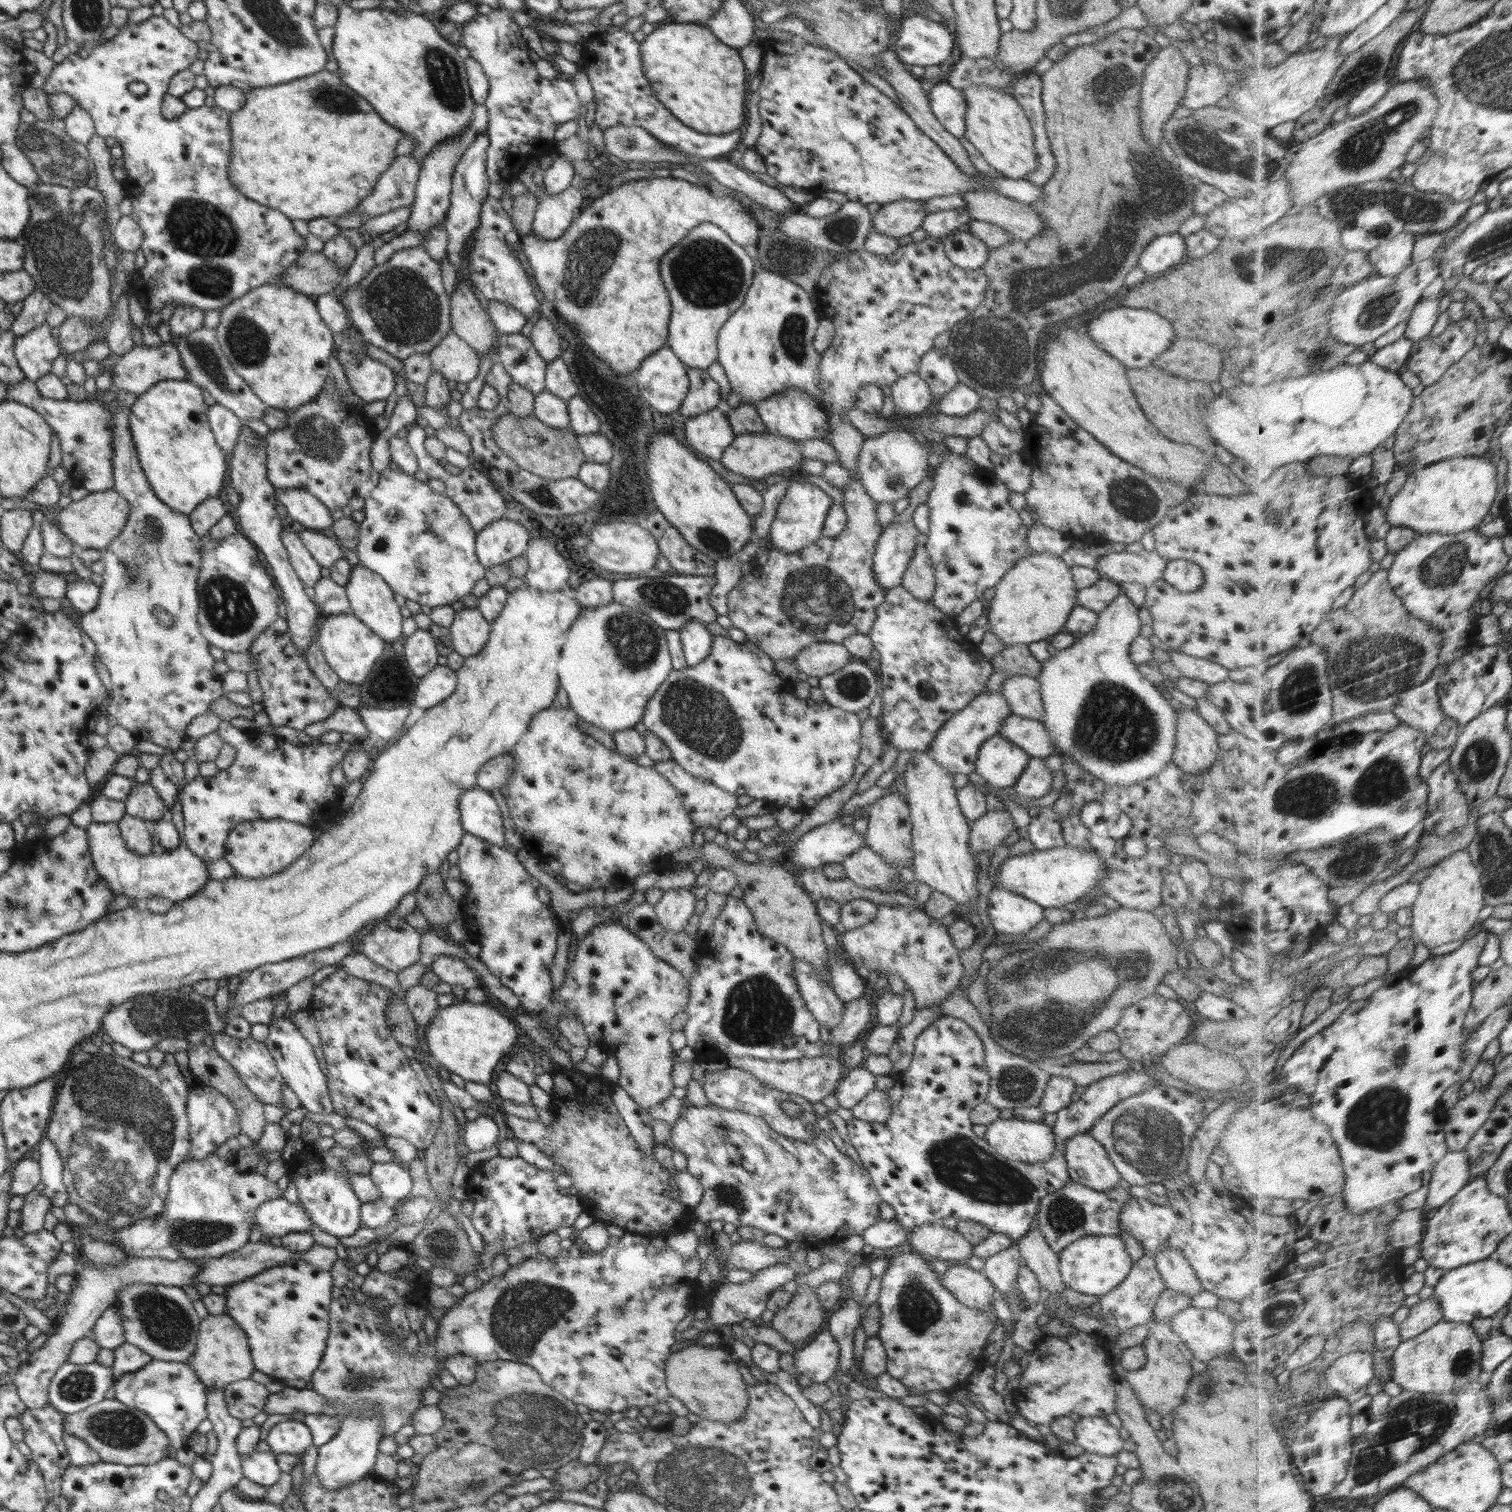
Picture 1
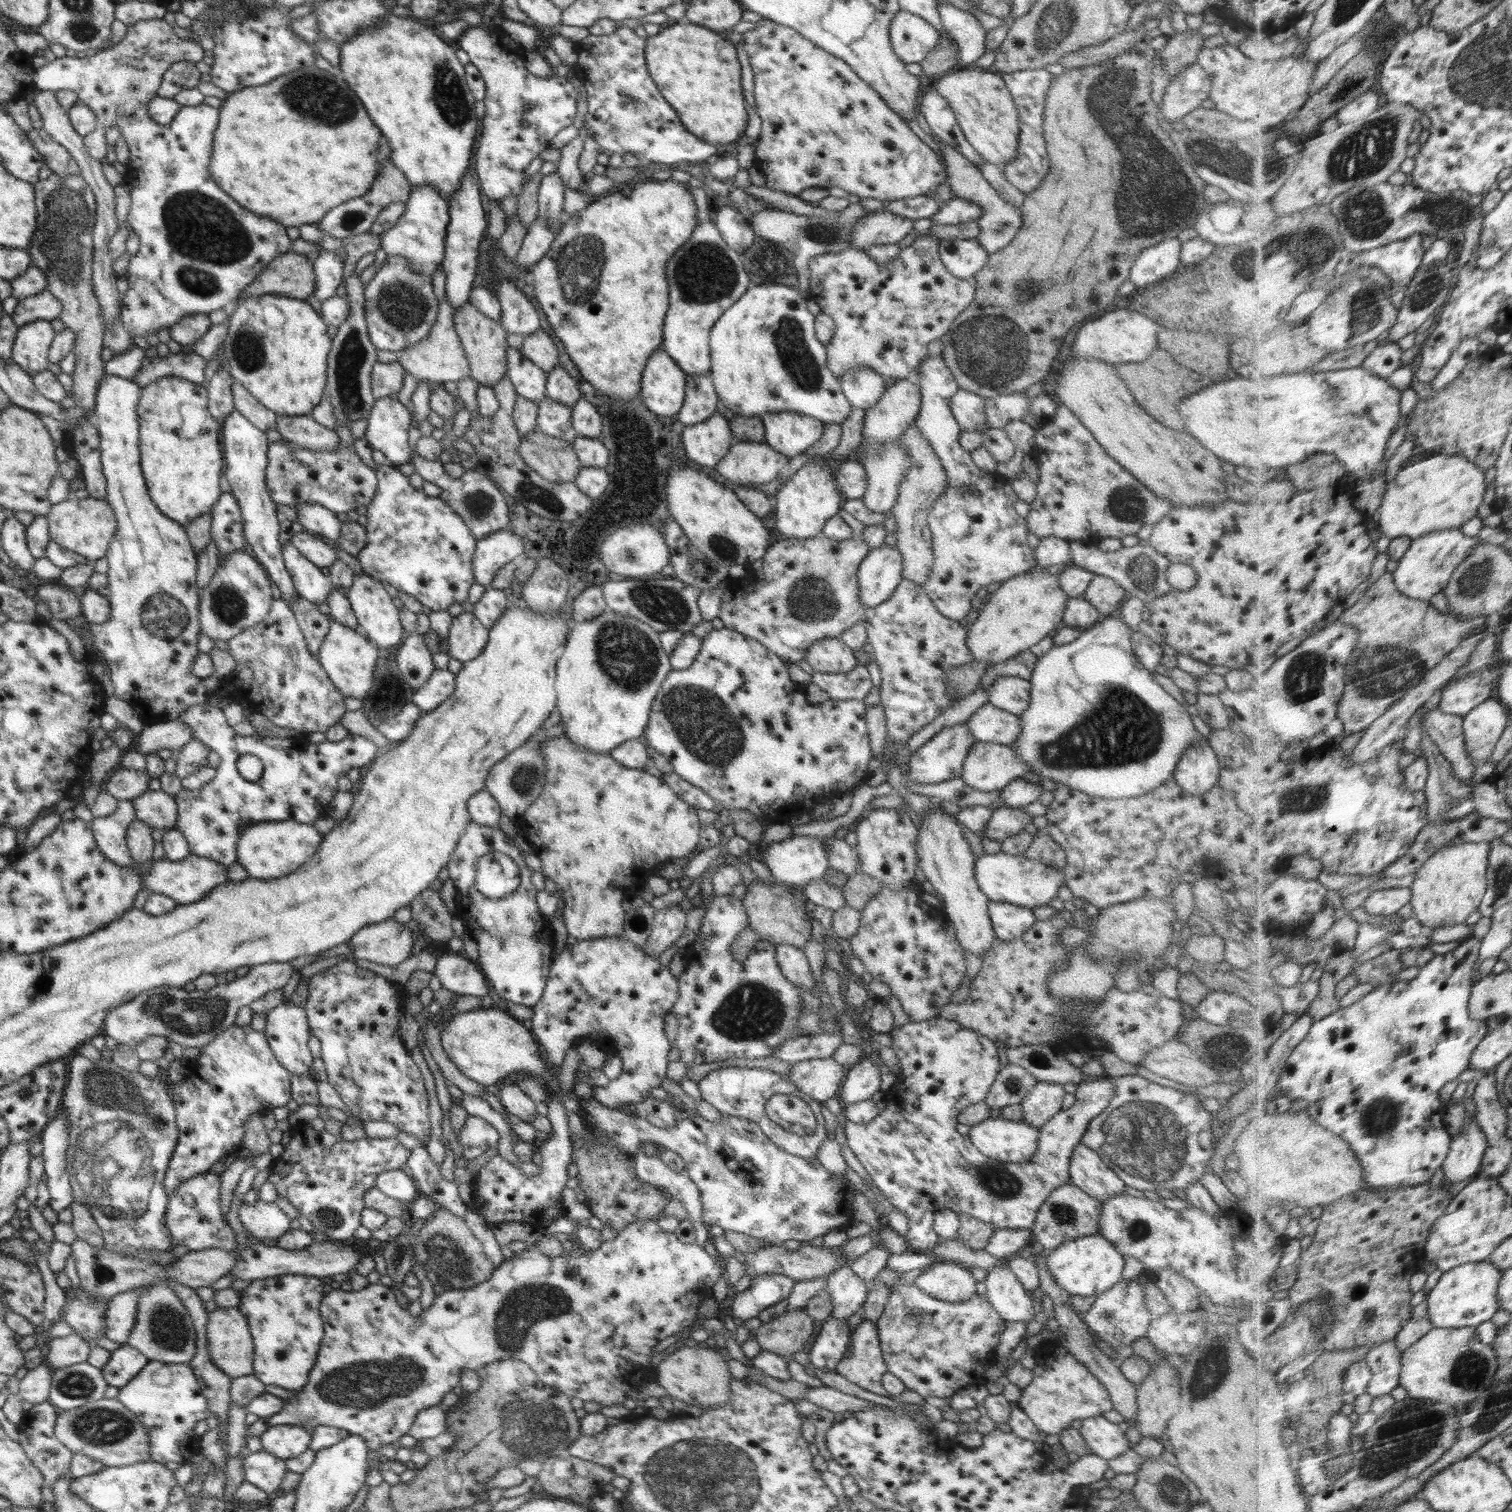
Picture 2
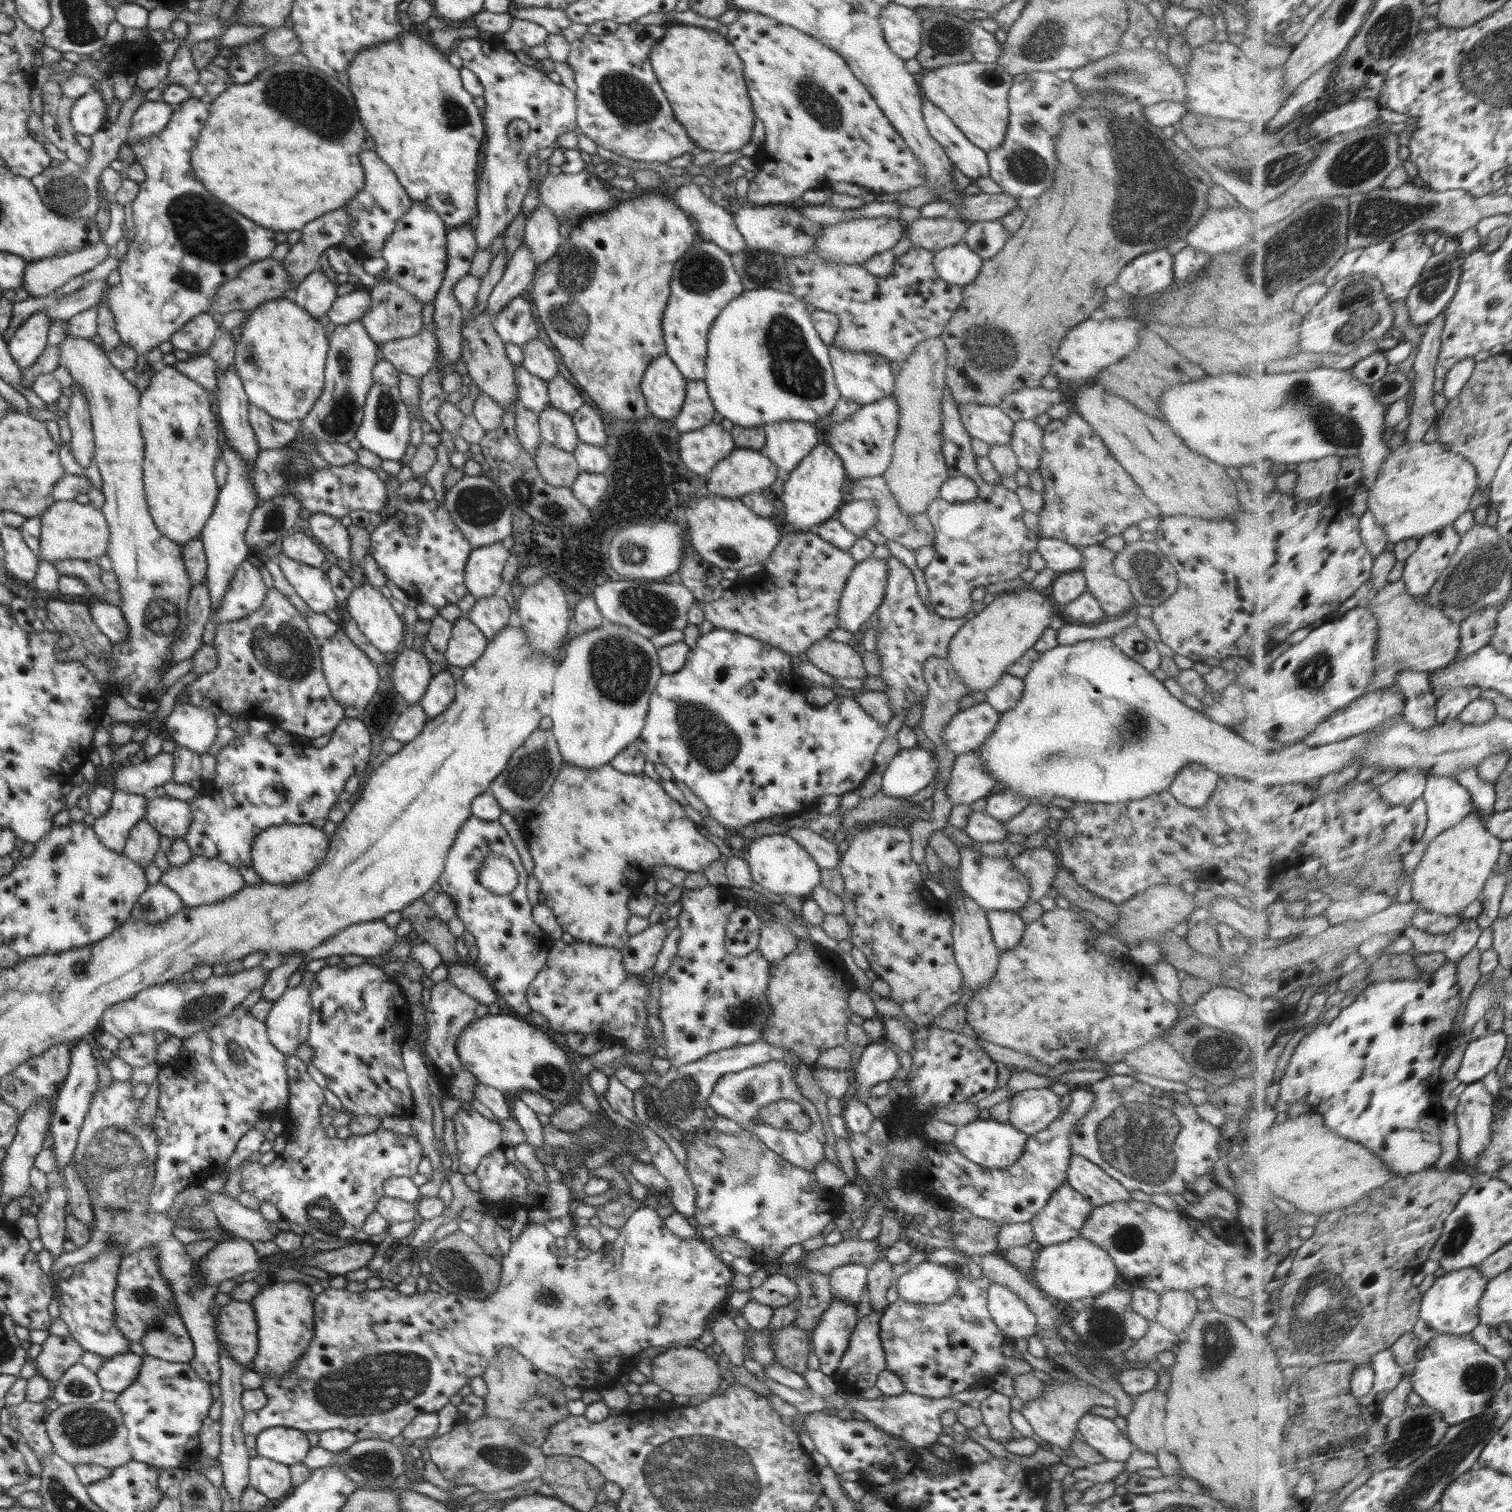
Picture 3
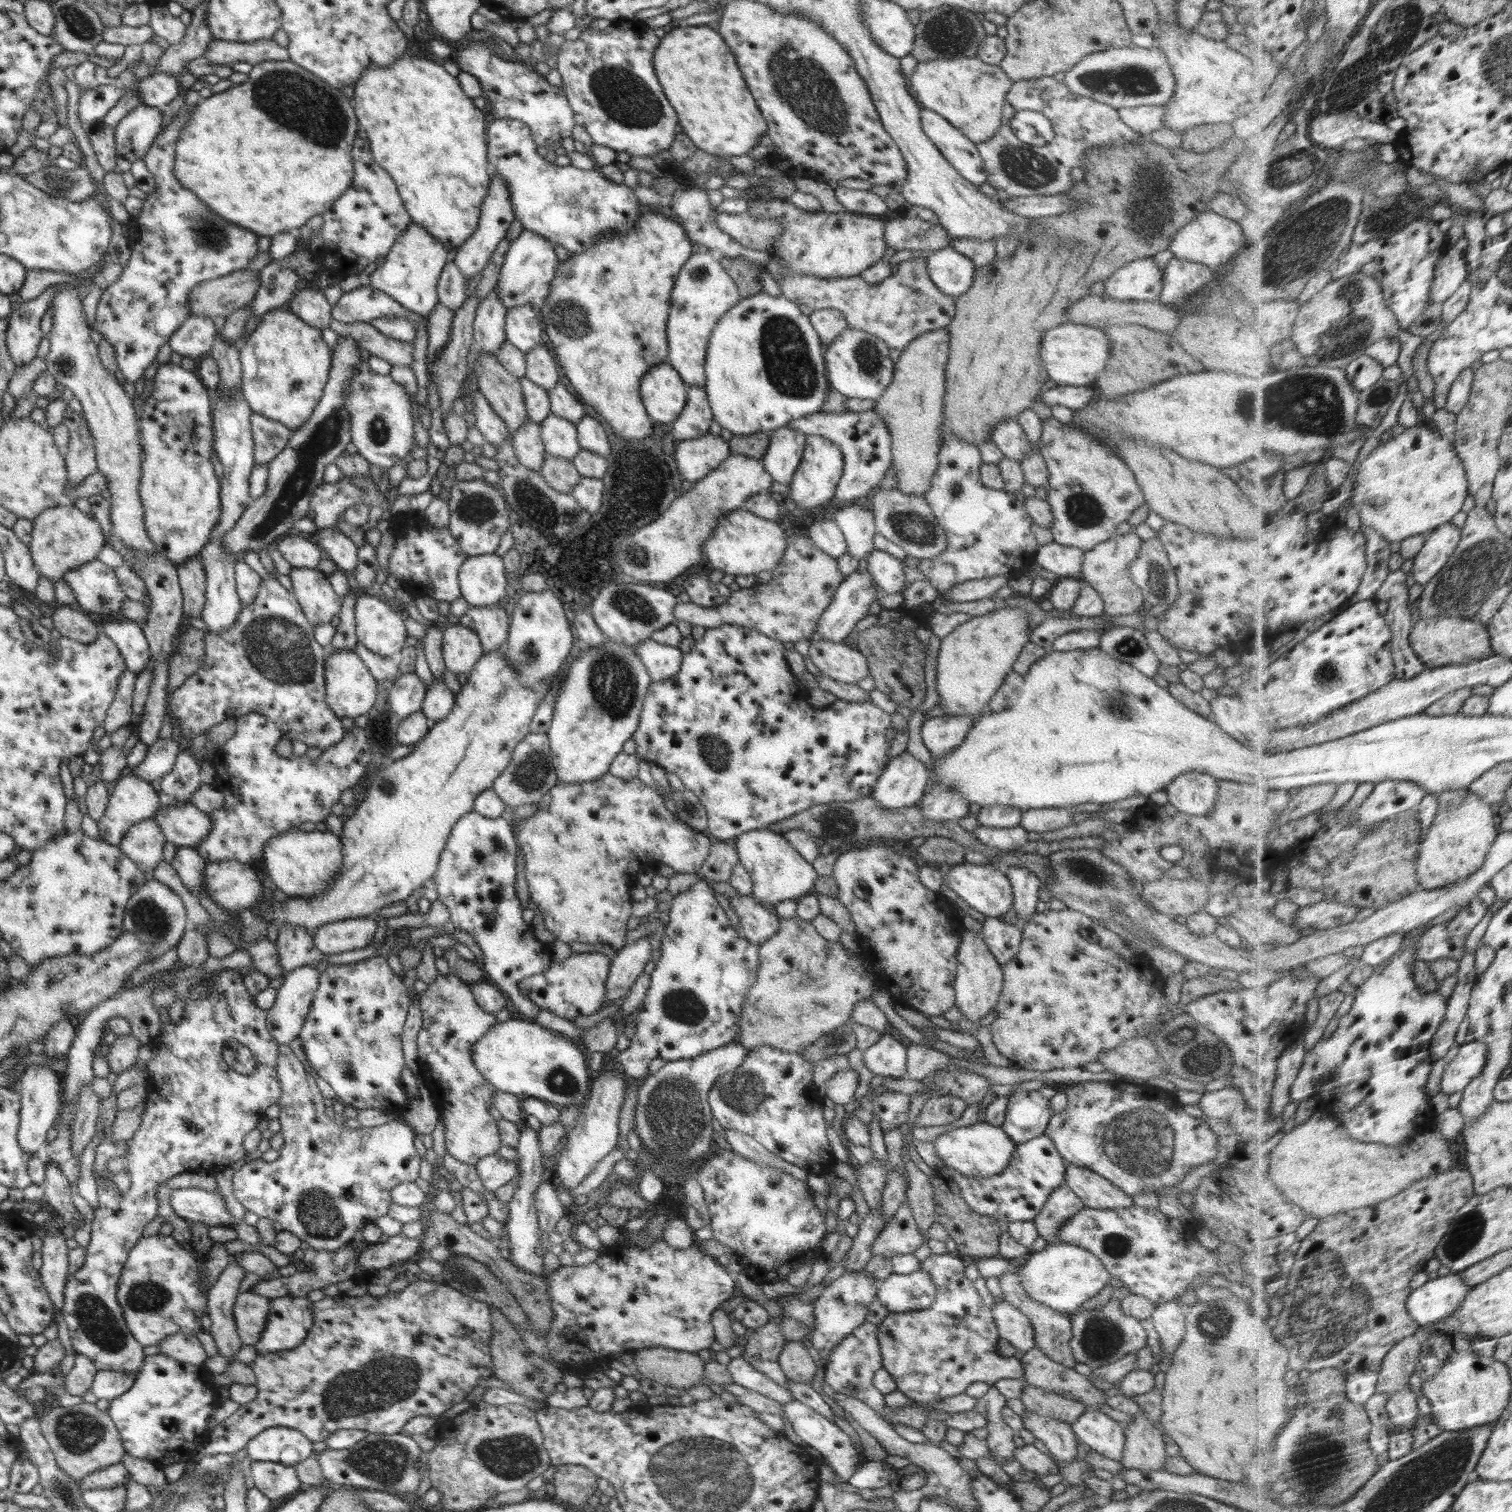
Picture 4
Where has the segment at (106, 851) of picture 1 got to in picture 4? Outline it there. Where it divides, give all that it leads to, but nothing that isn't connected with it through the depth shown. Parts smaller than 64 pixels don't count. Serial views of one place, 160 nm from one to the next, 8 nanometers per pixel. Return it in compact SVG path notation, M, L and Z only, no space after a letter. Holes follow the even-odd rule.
M127 771L110 786L109 801L104 816L99 818L99 838L112 846L119 846L120 841L134 824L146 819L152 819L160 806L159 796L149 781L138 778L133 772ZM238 861L207 862L205 878L206 895L232 913L252 910L266 891L255 867Z

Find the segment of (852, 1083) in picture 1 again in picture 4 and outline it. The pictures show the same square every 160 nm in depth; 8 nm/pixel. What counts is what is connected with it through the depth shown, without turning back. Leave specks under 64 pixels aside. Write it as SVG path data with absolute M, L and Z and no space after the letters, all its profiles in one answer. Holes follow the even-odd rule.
M889 1032L880 1040L863 1051L865 1066L881 1077L901 1077L907 1072L907 1047L900 1038Z

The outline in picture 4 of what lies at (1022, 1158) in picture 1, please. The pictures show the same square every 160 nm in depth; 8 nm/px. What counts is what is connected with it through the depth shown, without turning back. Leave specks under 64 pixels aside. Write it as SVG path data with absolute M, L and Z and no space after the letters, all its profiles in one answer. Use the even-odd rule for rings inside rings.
M976 1121L970 1126L956 1128L936 1137L932 1142L943 1166L948 1166L967 1177L989 1177L1002 1173L1010 1163L1016 1145L1000 1126Z

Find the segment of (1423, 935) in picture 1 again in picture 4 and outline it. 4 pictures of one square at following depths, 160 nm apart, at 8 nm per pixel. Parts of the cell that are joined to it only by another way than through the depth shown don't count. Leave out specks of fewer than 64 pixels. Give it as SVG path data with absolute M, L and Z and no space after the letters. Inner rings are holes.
M1471 789L1467 790L1460 808L1439 811L1421 844L1419 860L1421 890L1432 891L1470 879L1484 868L1494 843L1499 839L1500 816L1492 803L1484 800Z

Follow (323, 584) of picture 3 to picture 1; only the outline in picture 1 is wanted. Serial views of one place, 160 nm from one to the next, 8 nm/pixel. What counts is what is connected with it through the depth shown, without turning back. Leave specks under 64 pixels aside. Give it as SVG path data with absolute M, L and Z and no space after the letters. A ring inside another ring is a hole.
M284 530L281 532L281 540L289 556L289 562L305 586L313 587L320 580L321 566L316 563L316 560L304 548L304 544L300 539L300 535L297 532Z

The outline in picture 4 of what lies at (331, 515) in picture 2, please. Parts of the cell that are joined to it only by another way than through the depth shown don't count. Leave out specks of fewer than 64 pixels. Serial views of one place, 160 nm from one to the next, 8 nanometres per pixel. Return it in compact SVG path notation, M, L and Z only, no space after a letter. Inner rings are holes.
M336 525L317 529L317 536L318 545L324 548L325 556L330 558L344 574L352 576L358 563L356 544Z

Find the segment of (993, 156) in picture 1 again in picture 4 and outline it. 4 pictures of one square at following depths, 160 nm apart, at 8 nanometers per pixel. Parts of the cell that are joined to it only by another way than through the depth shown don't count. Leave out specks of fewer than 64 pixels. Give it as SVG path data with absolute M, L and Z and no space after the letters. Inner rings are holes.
M977 57L920 62L906 79L922 107L943 116L975 145L992 138L1001 127L1002 107L1013 83L998 65L984 63Z

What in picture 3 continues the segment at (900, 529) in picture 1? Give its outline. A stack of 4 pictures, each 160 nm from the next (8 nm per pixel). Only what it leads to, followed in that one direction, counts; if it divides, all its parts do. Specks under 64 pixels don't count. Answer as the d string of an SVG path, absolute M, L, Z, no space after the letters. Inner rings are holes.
M870 555L861 563L856 563L845 584L839 604L839 627L855 635L862 624L870 620L870 616L879 609L885 597L888 582L888 565L884 559Z

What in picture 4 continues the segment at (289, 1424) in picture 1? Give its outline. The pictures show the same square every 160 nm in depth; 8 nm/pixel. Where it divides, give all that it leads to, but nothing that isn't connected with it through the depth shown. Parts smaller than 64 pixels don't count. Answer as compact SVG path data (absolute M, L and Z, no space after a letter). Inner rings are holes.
M271 1427L252 1438L246 1446L253 1461L270 1461L293 1465L314 1453L313 1443L292 1428Z

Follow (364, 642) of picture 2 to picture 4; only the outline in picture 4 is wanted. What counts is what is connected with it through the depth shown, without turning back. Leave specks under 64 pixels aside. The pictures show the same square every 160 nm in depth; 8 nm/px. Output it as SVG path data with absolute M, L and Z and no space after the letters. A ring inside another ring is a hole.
M336 649L328 653L324 663L324 674L326 702L340 720L354 719L372 708L376 701L377 680L353 650Z

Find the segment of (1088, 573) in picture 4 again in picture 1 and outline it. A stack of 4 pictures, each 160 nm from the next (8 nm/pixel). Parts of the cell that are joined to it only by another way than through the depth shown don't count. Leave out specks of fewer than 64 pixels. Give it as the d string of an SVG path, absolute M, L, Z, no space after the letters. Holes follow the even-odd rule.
M1102 576L1092 586L1077 590L1077 604L1099 613L1118 596L1121 590L1121 585Z

